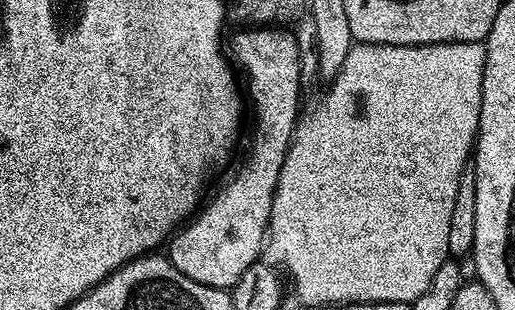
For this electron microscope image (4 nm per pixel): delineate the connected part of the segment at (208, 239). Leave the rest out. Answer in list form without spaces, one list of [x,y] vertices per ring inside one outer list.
[[[255,25],[250,29],[252,31],[237,32],[232,37],[231,43],[229,39],[229,51],[233,59],[235,54],[234,62],[236,64],[239,62],[247,74],[247,87],[251,90],[249,103],[250,106],[251,103],[255,106],[255,136],[251,139],[251,152],[248,153],[247,160],[236,169],[235,176],[211,200],[208,198],[169,240],[169,248],[171,247],[169,258],[176,269],[201,285],[224,289],[232,287],[241,277],[241,273],[245,273],[245,269],[249,269],[249,265],[253,265],[264,254],[265,240],[268,238],[271,225],[271,206],[273,193],[277,189],[277,177],[301,114],[299,43],[295,40],[294,33],[289,31],[291,29],[284,29],[279,25]]]

